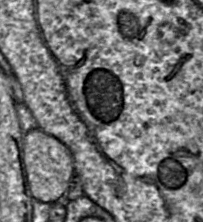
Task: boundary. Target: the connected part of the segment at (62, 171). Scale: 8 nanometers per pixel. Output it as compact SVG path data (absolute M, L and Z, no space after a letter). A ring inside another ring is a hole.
M36 128L24 133L24 166L32 197L44 203L65 200L65 194L75 176L74 161L70 149L55 137Z

